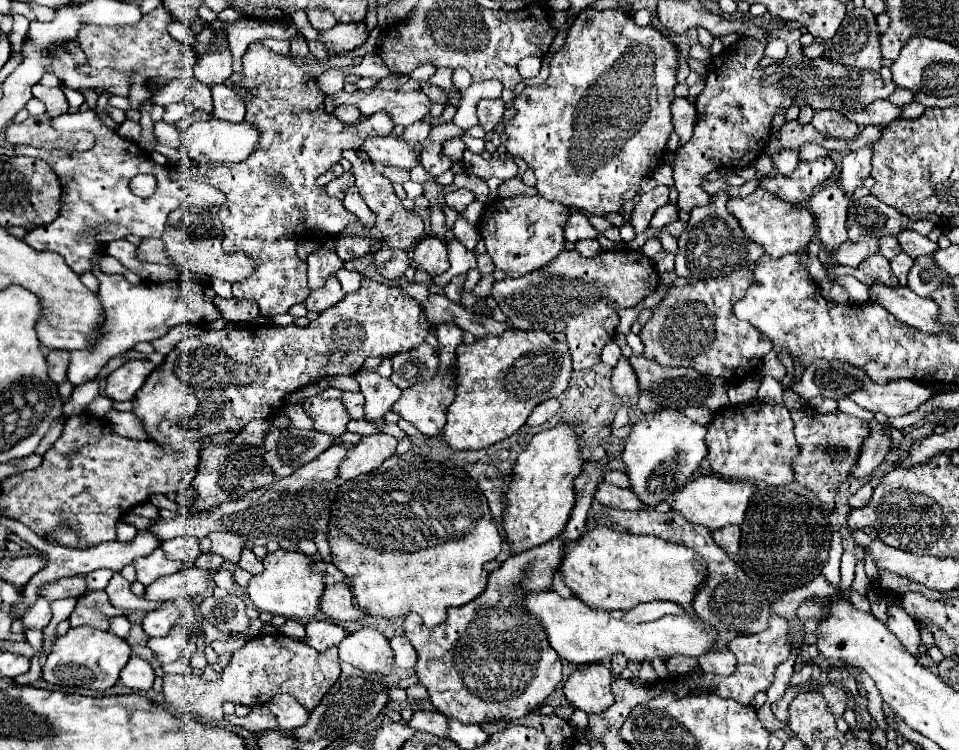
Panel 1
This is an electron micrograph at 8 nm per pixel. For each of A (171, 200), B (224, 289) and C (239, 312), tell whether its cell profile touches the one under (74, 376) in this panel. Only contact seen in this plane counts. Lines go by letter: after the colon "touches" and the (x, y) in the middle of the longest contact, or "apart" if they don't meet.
A: touches (92, 262)
B: touches (212, 288)
C: touches (217, 306)

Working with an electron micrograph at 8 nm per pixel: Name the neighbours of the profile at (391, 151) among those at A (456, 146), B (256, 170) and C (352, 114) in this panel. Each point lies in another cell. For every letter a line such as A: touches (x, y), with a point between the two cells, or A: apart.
A: apart
B: touches (374, 136)
C: apart

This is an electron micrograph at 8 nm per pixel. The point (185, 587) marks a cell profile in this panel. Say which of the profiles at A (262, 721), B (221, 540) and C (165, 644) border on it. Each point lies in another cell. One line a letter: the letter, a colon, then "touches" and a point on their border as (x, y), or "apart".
A: apart
B: apart
C: apart

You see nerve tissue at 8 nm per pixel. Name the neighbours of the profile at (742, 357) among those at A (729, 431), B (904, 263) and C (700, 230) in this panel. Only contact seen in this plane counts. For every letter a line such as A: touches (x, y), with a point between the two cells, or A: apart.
A: apart
B: apart
C: touches (724, 274)

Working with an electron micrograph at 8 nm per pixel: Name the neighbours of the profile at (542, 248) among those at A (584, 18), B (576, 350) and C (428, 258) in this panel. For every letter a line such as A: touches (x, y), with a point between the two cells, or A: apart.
A: touches (552, 201)
B: touches (536, 268)
C: apart

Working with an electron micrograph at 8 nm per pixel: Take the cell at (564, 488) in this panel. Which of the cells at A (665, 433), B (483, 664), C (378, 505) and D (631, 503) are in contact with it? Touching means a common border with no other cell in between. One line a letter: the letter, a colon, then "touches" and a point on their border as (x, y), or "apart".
A: apart
B: touches (566, 522)
C: touches (501, 531)
D: apart

